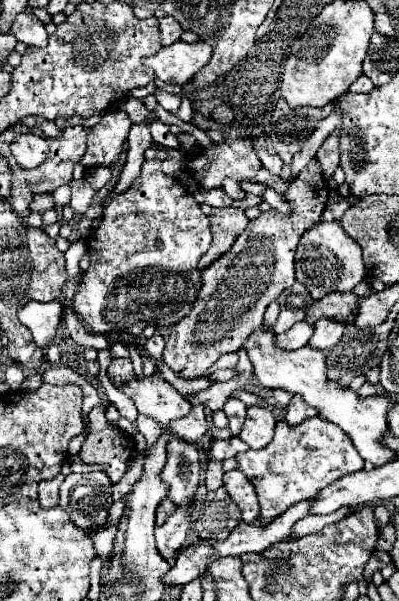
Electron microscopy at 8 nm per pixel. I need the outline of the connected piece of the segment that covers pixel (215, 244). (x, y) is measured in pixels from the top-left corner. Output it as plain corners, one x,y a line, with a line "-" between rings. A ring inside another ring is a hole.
233,206
213,208
211,214
209,214
209,220
211,220
213,242
211,242
211,248
199,260
199,268
201,270
207,268
219,256
223,256
233,246
237,236
249,224
249,218
245,216
245,212
241,208
233,208

